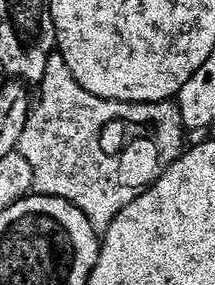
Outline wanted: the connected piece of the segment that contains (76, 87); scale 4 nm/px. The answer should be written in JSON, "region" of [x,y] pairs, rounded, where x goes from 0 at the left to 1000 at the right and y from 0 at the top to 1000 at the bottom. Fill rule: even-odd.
{"region":[[[270,182],[228,196],[209,267],[172,316],[181,351],[172,337],[79,523],[84,540],[135,561],[135,589],[153,589],[158,677],[340,716],[340,730],[372,737],[395,772],[433,786],[442,818],[474,828],[563,740],[651,695],[814,572],[856,523],[860,460],[833,375],[809,354],[530,358],[433,337],[433,323],[395,323],[395,309],[340,281],[321,225],[302,225]]]}

